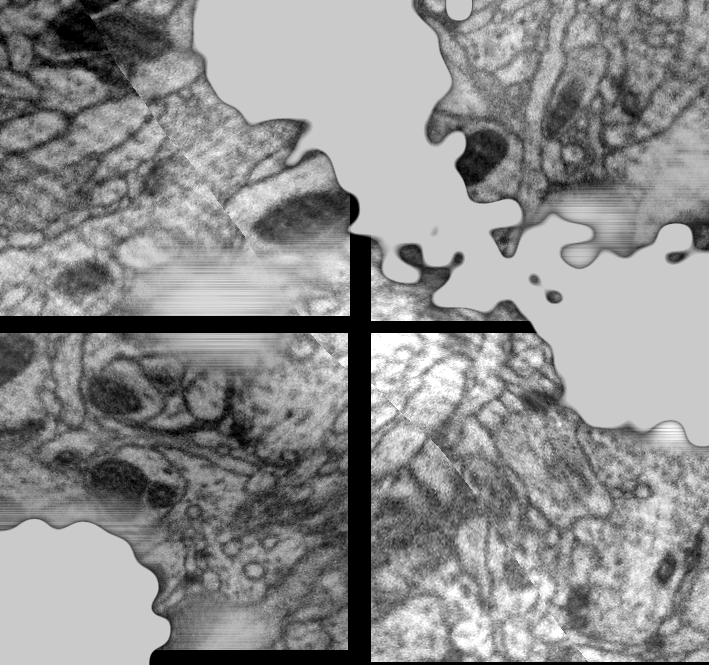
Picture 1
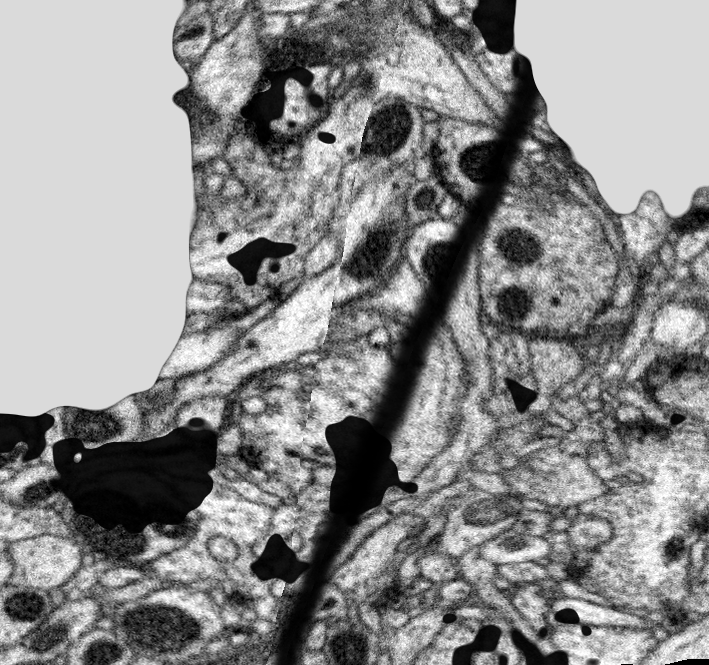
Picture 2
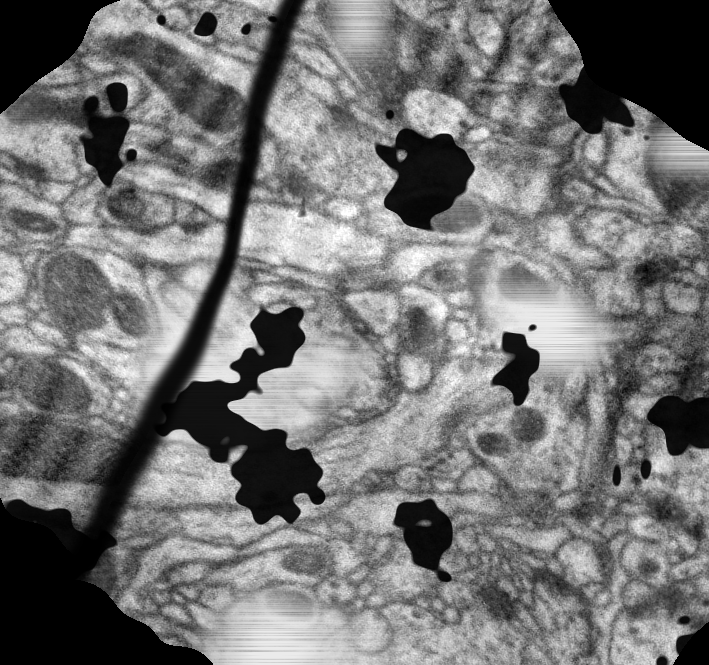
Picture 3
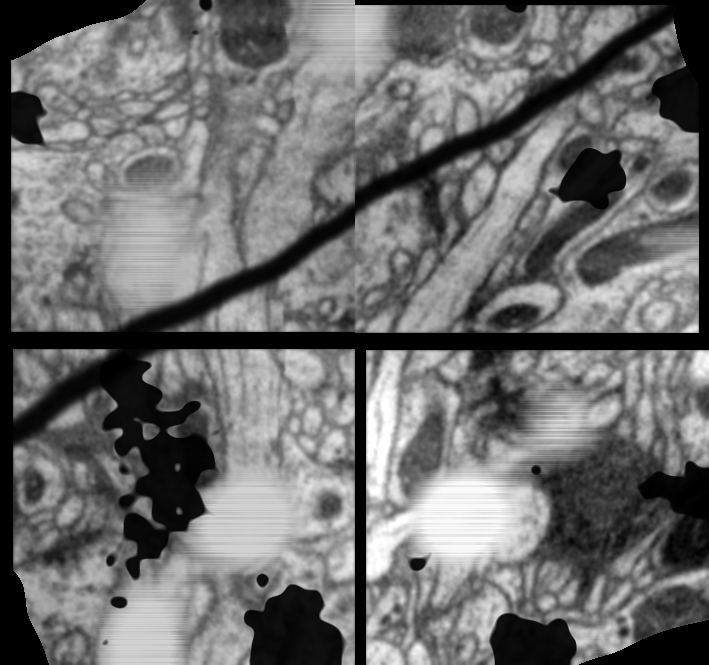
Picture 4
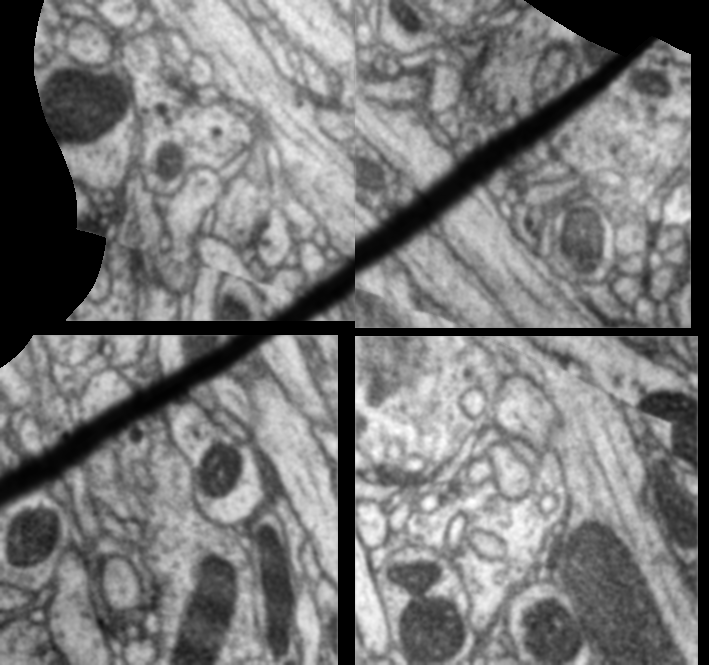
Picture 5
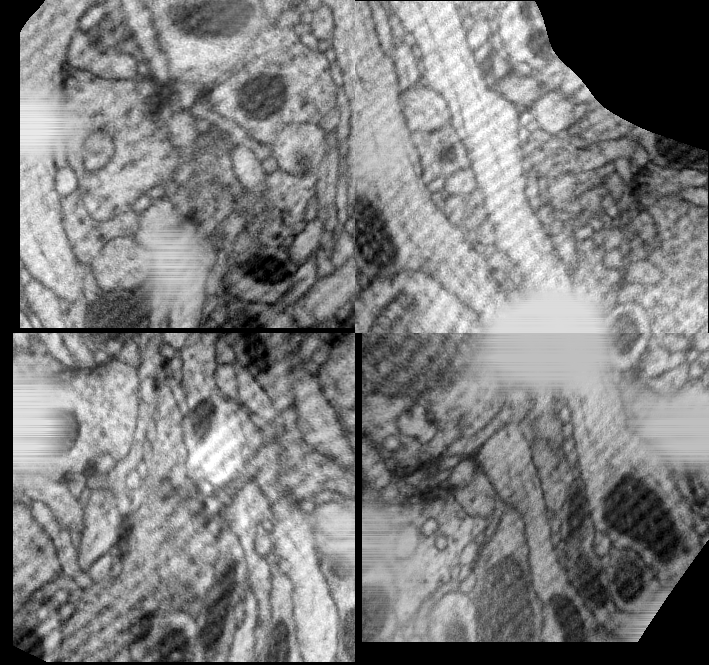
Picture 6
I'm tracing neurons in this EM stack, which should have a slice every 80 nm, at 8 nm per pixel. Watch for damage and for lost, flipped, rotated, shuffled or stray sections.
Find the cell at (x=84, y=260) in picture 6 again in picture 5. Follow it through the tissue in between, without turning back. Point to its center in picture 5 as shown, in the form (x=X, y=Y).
(x=73, y=379)

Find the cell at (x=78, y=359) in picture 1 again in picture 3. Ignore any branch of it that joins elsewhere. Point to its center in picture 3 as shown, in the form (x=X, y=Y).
(x=81, y=206)

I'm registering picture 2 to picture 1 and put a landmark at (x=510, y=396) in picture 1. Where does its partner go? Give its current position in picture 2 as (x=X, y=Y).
(x=505, y=436)

